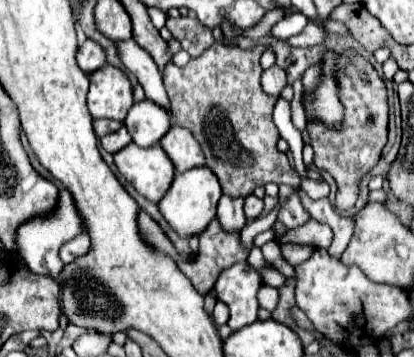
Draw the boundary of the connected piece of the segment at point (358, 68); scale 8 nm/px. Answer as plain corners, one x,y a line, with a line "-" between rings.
356,50
338,54
334,76
338,82
338,98
344,104
342,126
336,130
315,120
307,125
307,129
310,130
310,146
314,151
313,162
319,169
330,172
336,180
338,192
334,206
346,212
358,198
358,184
362,176
376,166
388,140
388,98
384,80

